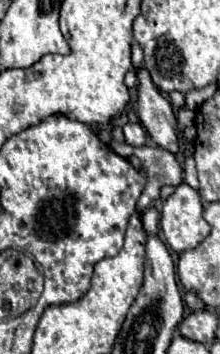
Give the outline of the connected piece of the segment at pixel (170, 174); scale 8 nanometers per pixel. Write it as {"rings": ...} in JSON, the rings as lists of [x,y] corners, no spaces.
{"rings":[[[111,138],[110,147],[116,154],[125,158],[136,156],[147,170],[149,184],[137,202],[137,210],[145,210],[151,202],[155,202],[163,186],[177,188],[183,180],[183,168],[179,166],[177,158],[159,146],[144,145],[135,148],[125,141],[119,143]]]}

